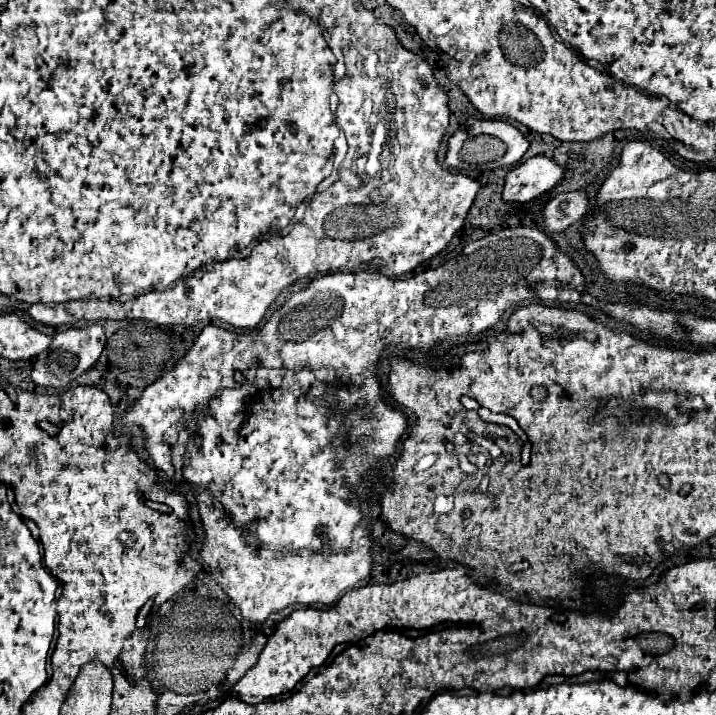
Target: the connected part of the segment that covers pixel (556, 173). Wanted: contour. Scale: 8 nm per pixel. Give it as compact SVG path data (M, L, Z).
M536 155L524 161L522 165L514 167L506 175L502 197L504 201L510 203L526 203L554 189L562 179L564 179L564 167L560 167L556 161L544 155Z

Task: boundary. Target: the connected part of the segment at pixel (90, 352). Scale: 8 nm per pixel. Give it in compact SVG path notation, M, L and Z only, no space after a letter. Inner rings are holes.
M94 323L94 325L86 325L80 329L68 329L62 333L54 335L52 345L38 355L34 369L32 369L32 381L40 387L54 387L54 389L64 389L68 387L78 375L86 373L100 357L102 349L106 345L106 337L104 337L104 329L102 325Z

